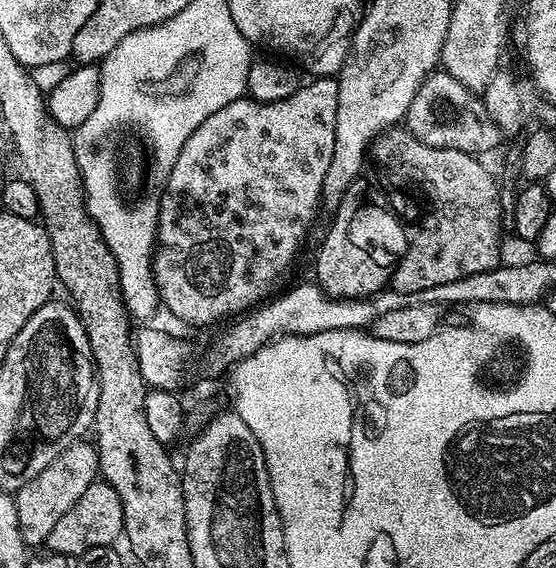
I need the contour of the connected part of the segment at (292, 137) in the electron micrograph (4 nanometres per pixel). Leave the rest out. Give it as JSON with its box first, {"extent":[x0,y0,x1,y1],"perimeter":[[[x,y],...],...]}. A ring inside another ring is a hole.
{"extent":[152,76,338,325],"perimeter":[[[317,76],[309,85],[301,84],[289,97],[277,101],[258,101],[247,96],[230,101],[218,111],[214,111],[186,139],[184,146],[178,151],[178,157],[174,159],[174,167],[166,175],[165,181],[168,182],[164,185],[164,194],[159,194],[158,197],[160,210],[156,220],[156,243],[152,255],[152,278],[156,280],[159,300],[178,320],[189,321],[192,325],[204,325],[218,317],[231,318],[255,306],[265,296],[263,293],[291,267],[292,260],[295,259],[296,252],[308,233],[308,224],[316,213],[316,204],[319,206],[322,201],[324,176],[334,153],[337,107],[338,83],[332,77]]]}

